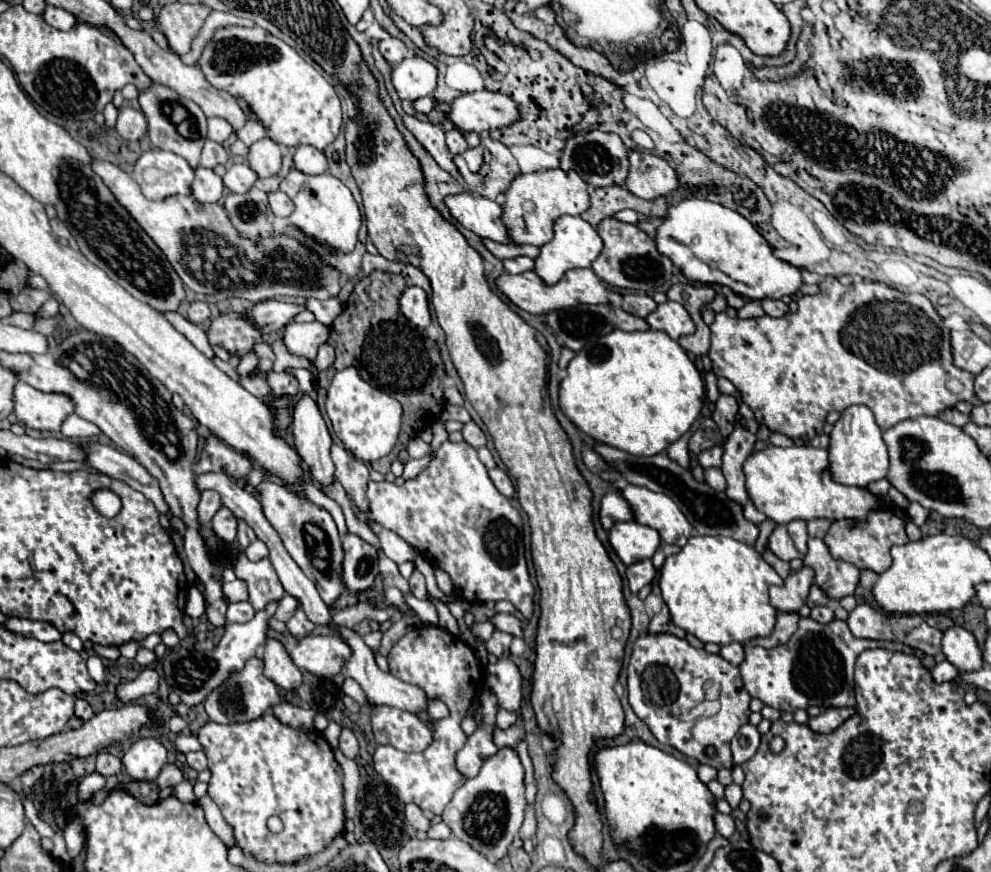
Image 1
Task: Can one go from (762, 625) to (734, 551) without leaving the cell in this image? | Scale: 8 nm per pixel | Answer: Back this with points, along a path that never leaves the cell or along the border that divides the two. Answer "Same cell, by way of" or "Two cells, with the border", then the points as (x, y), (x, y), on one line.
Same cell, by way of (741, 613)

